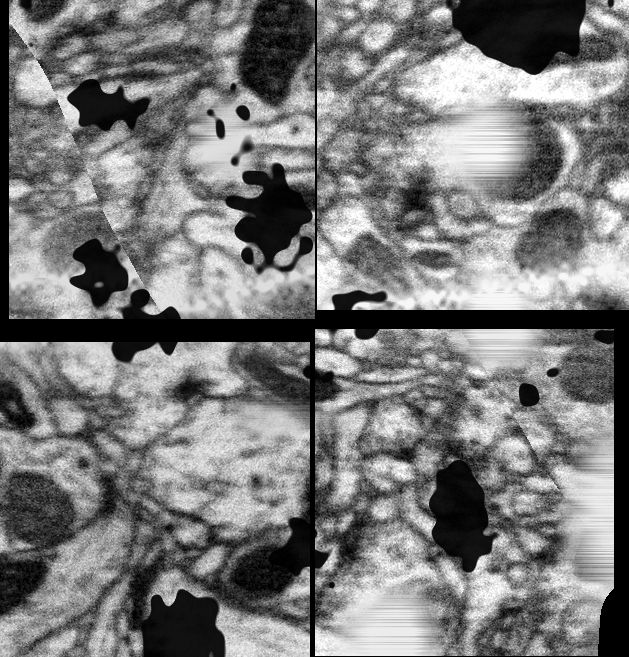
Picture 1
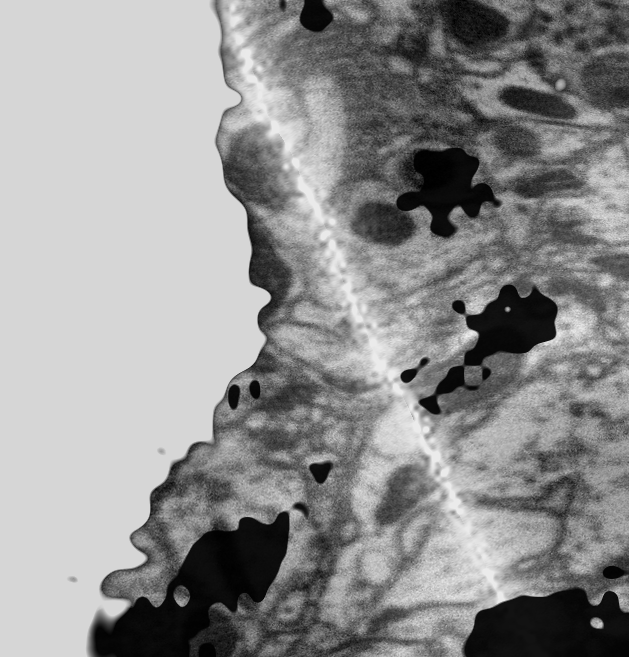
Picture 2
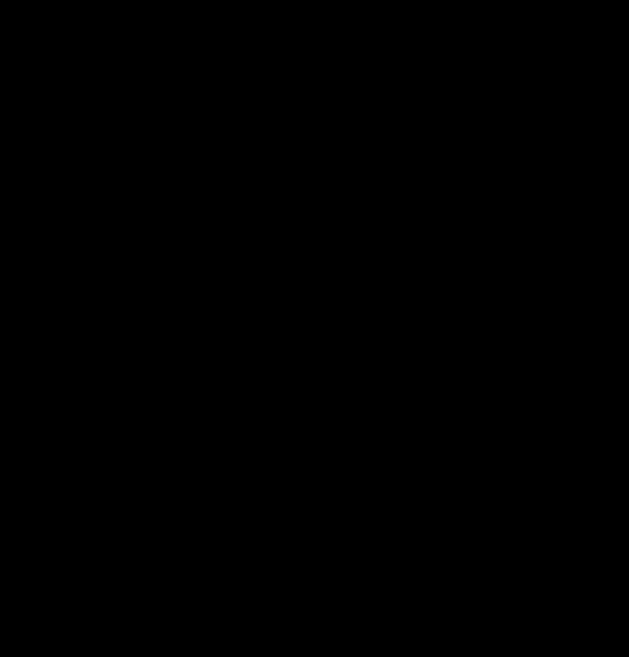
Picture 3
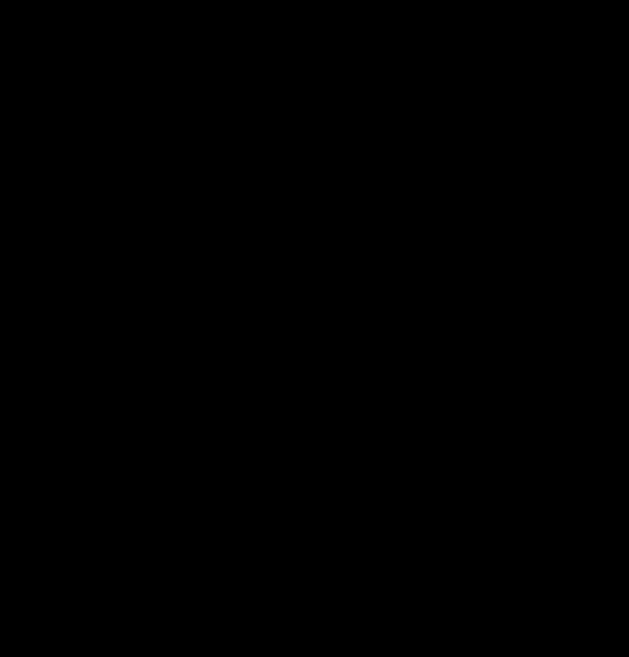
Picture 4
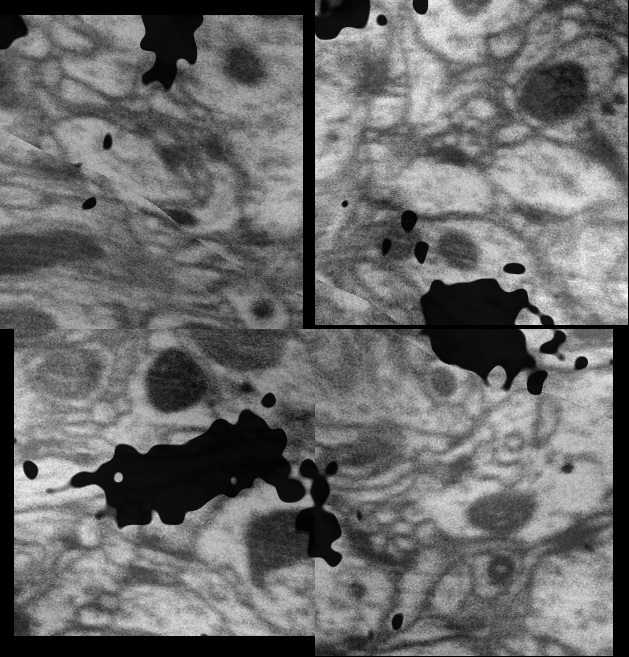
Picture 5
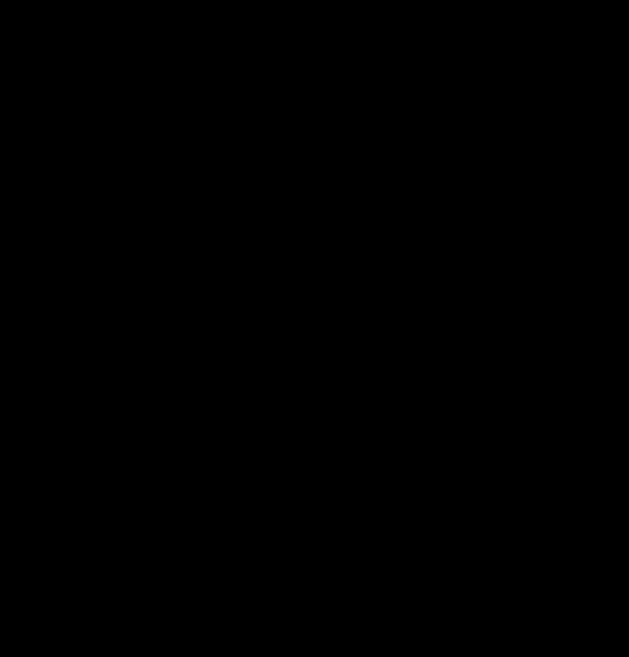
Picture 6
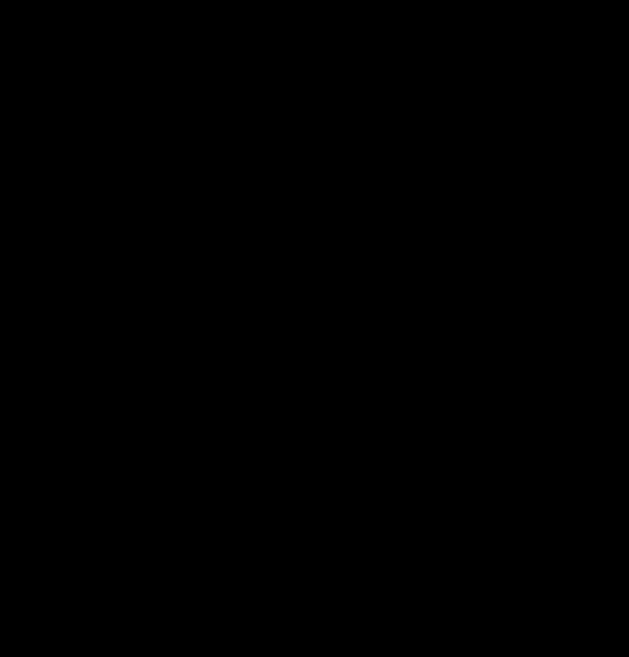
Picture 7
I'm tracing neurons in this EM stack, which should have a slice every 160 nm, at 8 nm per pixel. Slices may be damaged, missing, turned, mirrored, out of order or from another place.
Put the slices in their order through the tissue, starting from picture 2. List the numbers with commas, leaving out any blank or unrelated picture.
2, 5, 1

